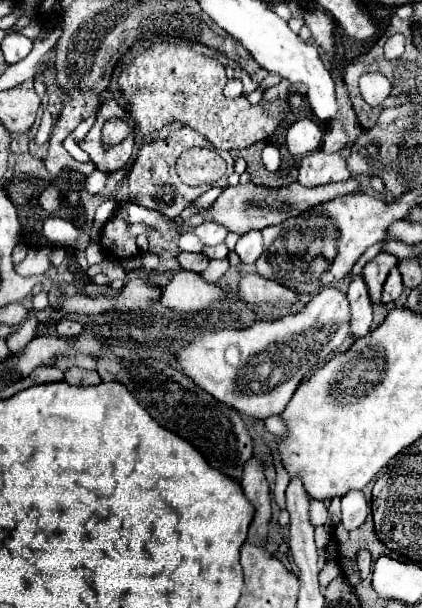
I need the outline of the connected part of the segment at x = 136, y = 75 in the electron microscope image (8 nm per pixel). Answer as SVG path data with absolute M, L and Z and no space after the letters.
M188 41L156 43L154 49L136 57L120 75L120 89L132 105L128 111L130 121L110 119L102 129L104 145L112 147L120 143L132 129L142 135L156 135L158 129L170 125L172 121L180 121L182 125L200 131L214 147L228 151L250 147L272 135L278 121L270 119L266 111L262 111L262 103L284 99L288 93L288 83L282 81L266 89L262 101L258 105L250 105L246 97L226 99L222 95L226 81L226 69L216 59L198 55Z

